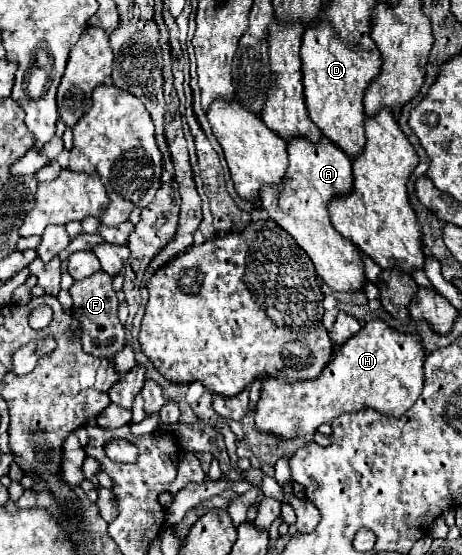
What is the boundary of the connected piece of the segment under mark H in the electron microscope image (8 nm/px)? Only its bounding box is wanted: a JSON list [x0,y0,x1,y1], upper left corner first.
[254,320,424,440]

